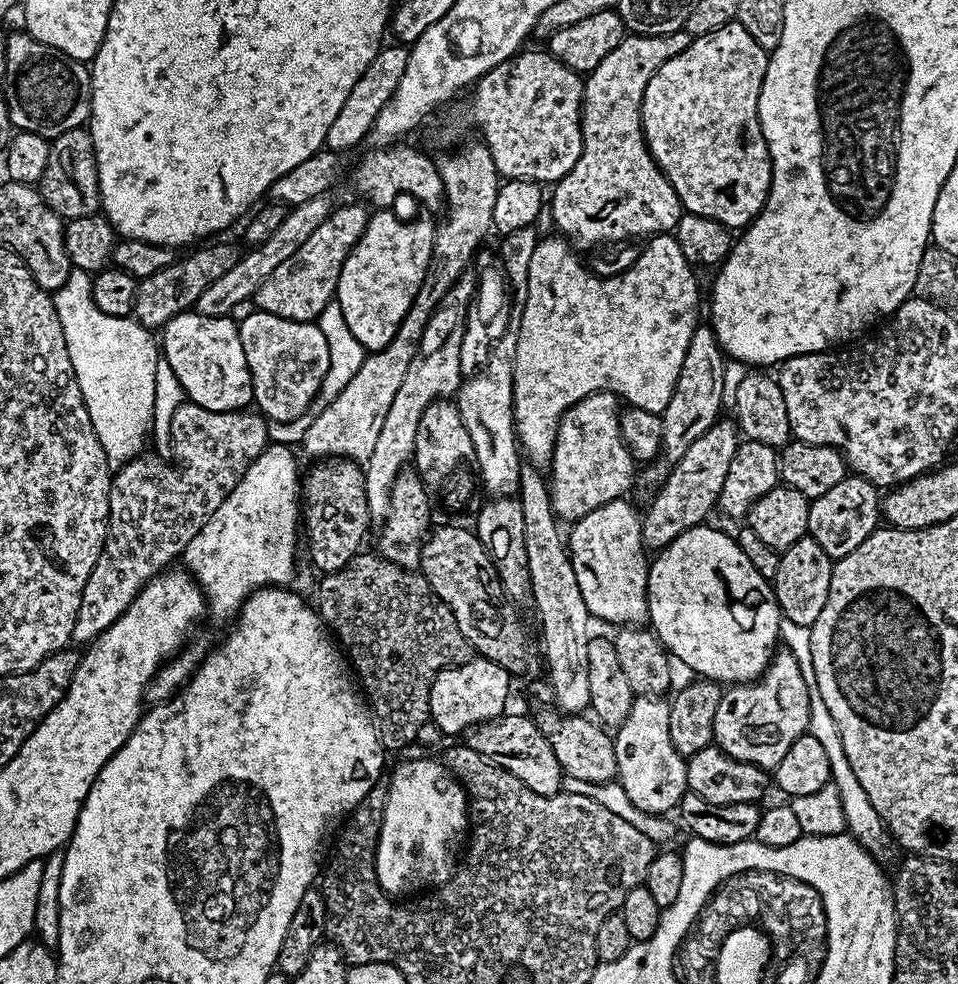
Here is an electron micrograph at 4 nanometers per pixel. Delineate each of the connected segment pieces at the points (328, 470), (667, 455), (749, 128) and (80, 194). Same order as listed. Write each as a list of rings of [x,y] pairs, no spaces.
[[[328,458],[323,461],[321,468],[316,468],[308,477],[302,480],[302,500],[308,503],[308,509],[303,509],[302,524],[308,527],[308,556],[320,574],[337,572],[346,566],[361,551],[360,543],[368,532],[368,499],[364,485],[363,467],[355,460],[343,458]]]
[[[697,326],[690,338],[690,346],[686,346],[686,358],[682,358],[682,370],[678,374],[678,382],[672,391],[670,402],[662,413],[664,421],[664,442],[662,445],[662,458],[657,458],[647,465],[644,472],[644,480],[653,486],[664,483],[668,476],[670,466],[678,463],[682,454],[690,450],[690,446],[706,430],[710,430],[713,424],[722,416],[722,386],[723,370],[726,357],[711,327]]]
[[[738,22],[722,26],[710,34],[695,37],[691,46],[682,50],[674,58],[667,60],[656,71],[654,78],[650,78],[650,82],[644,91],[644,101],[640,107],[640,121],[644,127],[644,138],[648,142],[648,152],[656,161],[656,165],[661,172],[667,176],[668,181],[674,186],[683,211],[693,212],[698,216],[716,220],[729,230],[747,226],[760,215],[765,202],[768,200],[768,191],[772,185],[772,159],[768,153],[768,143],[762,134],[762,126],[760,125],[760,91],[762,90],[762,82],[766,78],[769,55],[769,49],[758,46],[758,42],[754,42],[754,38],[750,38],[750,30],[746,30],[746,26],[742,26]]]
[[[87,127],[66,130],[50,143],[50,159],[38,185],[40,197],[65,221],[97,215],[100,208],[100,183],[96,169],[96,147]]]

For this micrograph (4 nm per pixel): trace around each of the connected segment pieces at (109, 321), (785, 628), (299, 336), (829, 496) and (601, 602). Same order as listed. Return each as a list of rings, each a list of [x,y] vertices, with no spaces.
[[[72,268],[71,271],[69,271],[68,277],[66,278],[66,282],[62,282],[62,286],[52,296],[52,304],[53,304],[53,306],[56,307],[56,313],[58,314],[58,322],[62,322],[62,334],[66,338],[66,346],[68,347],[68,353],[70,354],[70,362],[74,366],[74,374],[78,378],[78,386],[82,390],[82,398],[86,402],[86,410],[90,414],[90,422],[94,426],[94,434],[98,438],[98,442],[102,446],[102,450],[105,452],[105,454],[108,455],[109,465],[123,466],[125,464],[128,464],[130,461],[137,459],[137,457],[139,457],[141,455],[141,453],[143,453],[140,451],[142,451],[144,448],[144,442],[145,442],[145,446],[146,446],[146,441],[149,439],[149,436],[150,436],[150,429],[152,427],[152,415],[154,414],[155,366],[156,366],[156,360],[158,357],[157,337],[155,340],[155,338],[152,337],[155,335],[153,335],[153,333],[151,331],[149,331],[149,329],[146,329],[143,326],[141,326],[140,323],[137,322],[137,320],[135,320],[134,318],[129,318],[126,316],[111,316],[110,314],[102,314],[102,310],[98,310],[98,306],[94,306],[94,302],[92,301],[92,276],[89,275],[89,273],[83,272],[82,270],[78,270],[77,268]]]
[[[781,619],[780,634],[783,647],[794,654],[794,658],[802,670],[802,678],[806,680],[806,686],[809,688],[810,718],[808,719],[808,732],[814,738],[818,738],[818,743],[826,750],[826,758],[830,758],[831,783],[836,784],[838,794],[841,795],[847,831],[856,843],[861,844],[872,855],[877,864],[888,866],[892,859],[894,859],[893,861],[897,859],[896,852],[898,853],[898,848],[888,828],[882,822],[878,810],[874,810],[874,806],[870,806],[870,798],[866,798],[866,790],[862,790],[858,778],[854,778],[854,770],[850,770],[850,762],[846,762],[846,750],[842,750],[842,738],[838,734],[838,726],[834,726],[834,718],[830,718],[830,710],[826,707],[826,702],[822,702],[822,694],[818,694],[818,690],[815,688],[816,675],[814,674],[812,651],[810,650],[812,630],[806,626],[798,626],[794,622]]]
[[[254,310],[244,320],[239,321],[238,327],[242,338],[242,351],[246,354],[246,366],[252,379],[252,399],[255,407],[269,421],[277,424],[285,424],[305,415],[320,392],[322,378],[326,378],[326,370],[330,366],[330,346],[326,346],[326,334],[322,334],[319,323],[287,320],[278,318],[278,314]]]
[[[849,474],[842,482],[834,482],[834,487],[826,490],[808,506],[808,535],[826,550],[828,557],[841,560],[846,554],[858,550],[866,538],[876,531],[882,520],[882,492],[865,476]]]
[[[621,498],[618,500],[611,500],[608,504],[604,504],[598,510],[594,510],[590,514],[586,514],[581,520],[575,521],[571,525],[572,533],[567,533],[566,547],[572,557],[572,565],[574,566],[574,574],[578,578],[578,590],[582,590],[582,598],[586,602],[588,607],[589,617],[595,618],[596,616],[600,620],[605,620],[608,624],[616,624],[615,626],[640,626],[648,620],[648,570],[650,567],[649,557],[644,557],[644,535],[640,532],[640,526],[642,523],[641,513],[635,512],[634,509],[628,505],[627,499]]]

